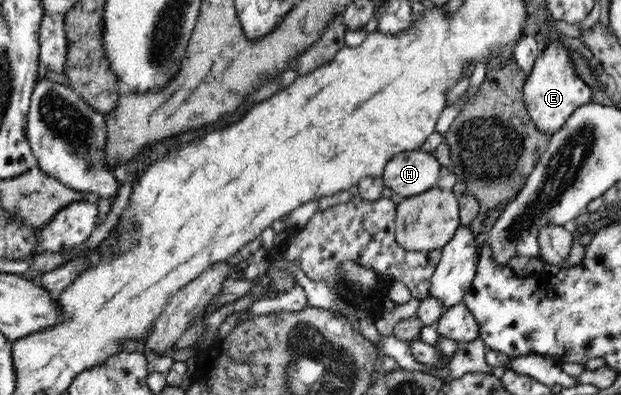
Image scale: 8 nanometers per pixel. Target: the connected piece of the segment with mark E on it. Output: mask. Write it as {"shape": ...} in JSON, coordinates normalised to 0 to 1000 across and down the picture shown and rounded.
{"shape":[[[899,104],[886,109],[874,124],[842,215],[849,291],[855,311],[860,311],[874,342],[884,347],[905,329],[908,311],[913,311],[915,301],[924,291],[924,281],[950,261],[953,238],[947,215],[924,182],[915,127]]]}

